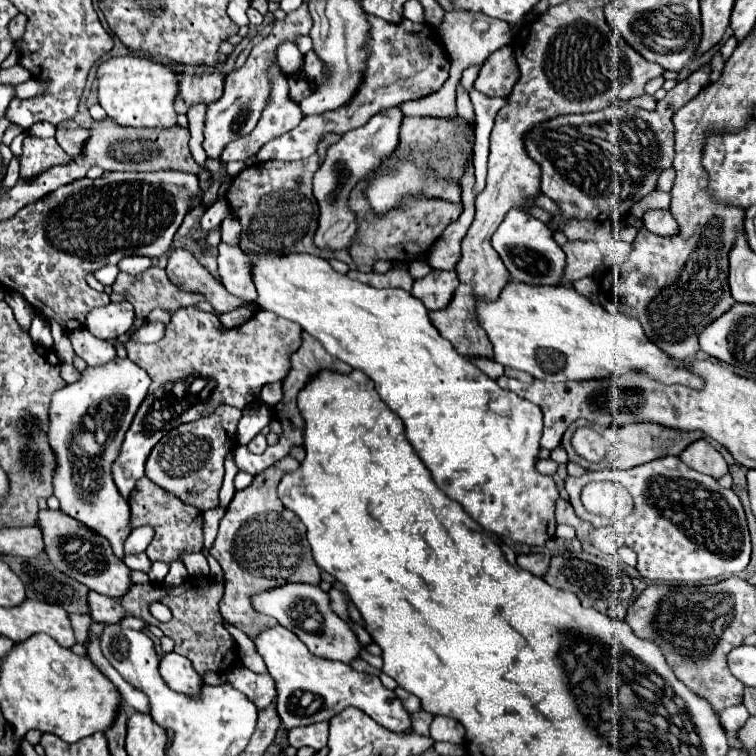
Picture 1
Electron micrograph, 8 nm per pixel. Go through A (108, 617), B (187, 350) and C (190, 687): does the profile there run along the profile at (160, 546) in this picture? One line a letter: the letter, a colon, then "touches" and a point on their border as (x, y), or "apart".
A: apart
B: touches (135, 485)
C: apart

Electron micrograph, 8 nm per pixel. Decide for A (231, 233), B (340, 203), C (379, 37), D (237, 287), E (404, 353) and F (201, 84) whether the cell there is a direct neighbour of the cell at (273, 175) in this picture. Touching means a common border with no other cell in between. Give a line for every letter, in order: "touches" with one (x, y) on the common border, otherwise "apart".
A: touches (240, 226)
B: touches (319, 212)
C: touches (287, 160)
D: touches (242, 250)
E: touches (288, 254)
F: apart

